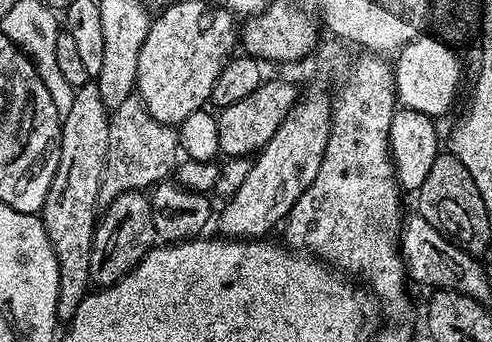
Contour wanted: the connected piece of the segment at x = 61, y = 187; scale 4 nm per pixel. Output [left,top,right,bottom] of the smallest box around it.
[42,82,110,322]

